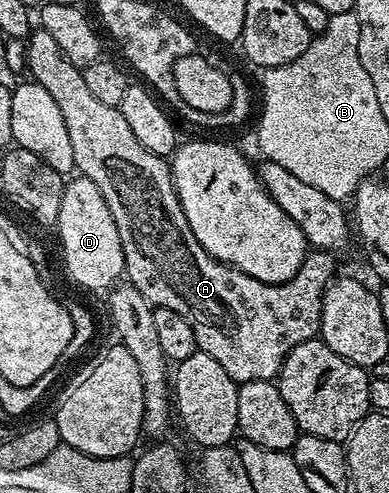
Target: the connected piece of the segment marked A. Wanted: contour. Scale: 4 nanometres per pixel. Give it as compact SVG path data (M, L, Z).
M41 28L32 29L25 39L25 45L26 73L41 84L41 88L53 96L57 108L61 108L65 128L69 128L75 170L101 188L101 196L105 196L105 204L109 204L109 212L113 212L113 224L117 224L117 236L121 236L121 248L125 252L126 281L135 286L152 307L173 308L173 312L185 316L193 328L196 347L213 356L213 360L217 360L217 364L221 364L221 368L225 368L235 382L242 384L253 380L269 382L278 379L285 356L289 356L297 344L319 333L323 294L337 274L335 262L331 259L334 257L328 251L315 250L308 253L293 280L265 284L209 256L209 252L197 244L197 236L193 236L193 228L189 228L189 220L185 220L181 200L171 179L170 165L138 142L118 106L101 104L101 100L96 100L89 93L82 69L63 55L49 32Z

